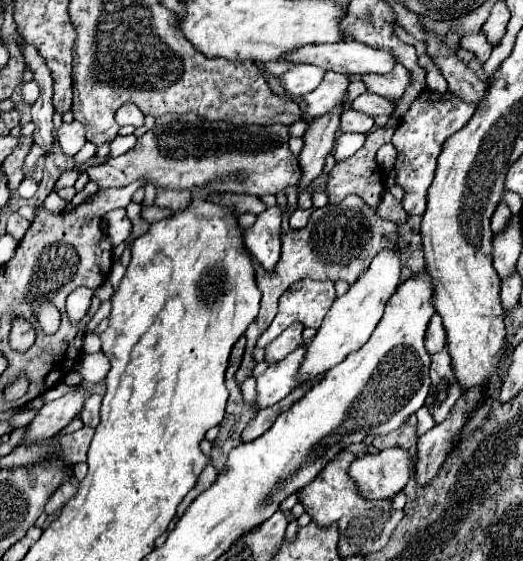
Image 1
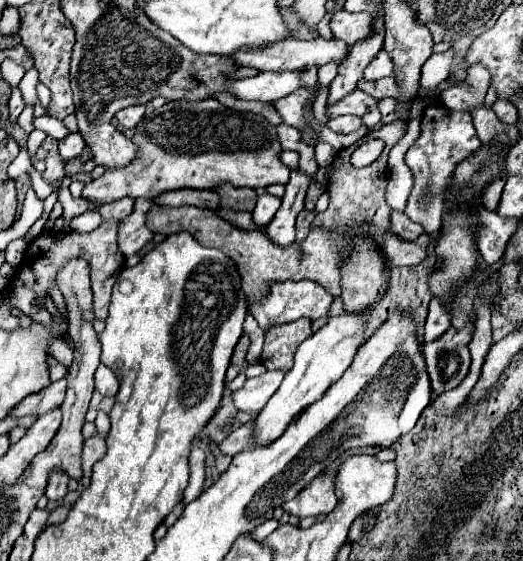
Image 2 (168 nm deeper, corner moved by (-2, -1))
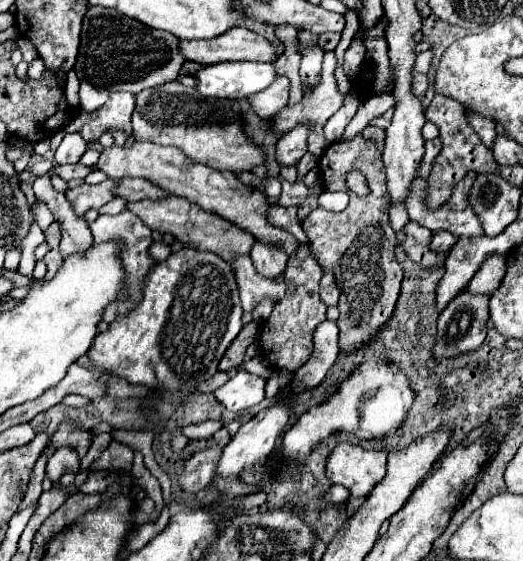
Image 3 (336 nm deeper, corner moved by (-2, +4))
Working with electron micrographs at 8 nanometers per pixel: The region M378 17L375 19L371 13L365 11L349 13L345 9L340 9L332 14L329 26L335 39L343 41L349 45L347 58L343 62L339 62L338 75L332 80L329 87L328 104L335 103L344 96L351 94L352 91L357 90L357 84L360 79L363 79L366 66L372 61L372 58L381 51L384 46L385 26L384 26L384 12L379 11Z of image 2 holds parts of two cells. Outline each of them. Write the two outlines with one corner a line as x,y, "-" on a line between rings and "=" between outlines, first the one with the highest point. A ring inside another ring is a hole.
340,9
332,14
329,26
335,39
351,46
374,33
372,23
371,13
365,11
349,13
345,9
=
379,11
378,17
373,18
374,33
369,38
349,46
347,58
339,62
338,75
329,87
328,104
335,103
344,96
357,90
357,84
363,79
366,66
384,46
385,26
384,12

